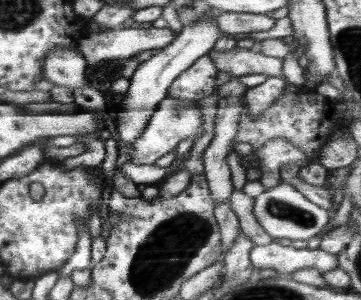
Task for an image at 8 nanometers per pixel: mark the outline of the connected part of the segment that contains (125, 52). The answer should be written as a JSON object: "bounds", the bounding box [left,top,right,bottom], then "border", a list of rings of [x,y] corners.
{"bounds":[77,26,174,68],"border":[[[122,26],[121,29],[115,30],[114,28],[104,30],[101,33],[91,33],[88,36],[79,40],[77,49],[80,54],[85,58],[88,68],[97,65],[102,61],[115,61],[126,60],[143,50],[152,50],[153,48],[163,49],[169,45],[173,40],[174,32],[169,28],[132,28],[130,26]]]}

